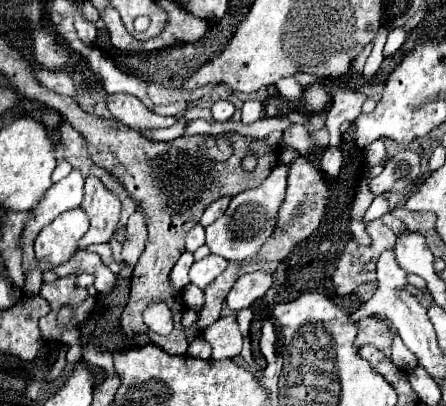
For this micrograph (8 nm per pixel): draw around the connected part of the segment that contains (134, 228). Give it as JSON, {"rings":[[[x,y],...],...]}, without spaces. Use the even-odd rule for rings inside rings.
{"rings":[[[136,208],[136,212],[128,218],[126,224],[126,240],[124,240],[124,250],[122,250],[122,258],[126,264],[134,266],[138,262],[138,258],[142,256],[144,248],[146,248],[146,240],[148,240],[148,226],[146,226],[146,216],[142,208]]]}

